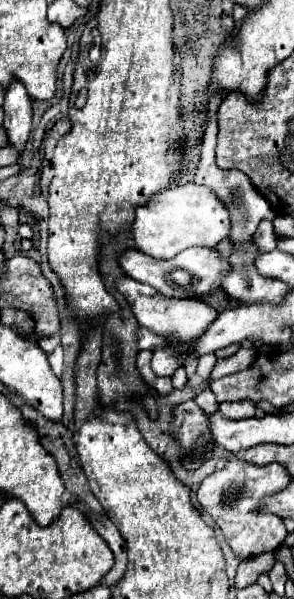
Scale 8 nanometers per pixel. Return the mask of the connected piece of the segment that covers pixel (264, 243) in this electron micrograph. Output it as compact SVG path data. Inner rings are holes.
M262 220L260 222L252 242L260 250L260 253L271 252L276 248L276 238L274 238L274 232L272 232L272 221Z

